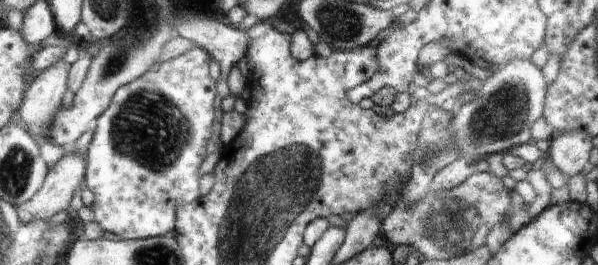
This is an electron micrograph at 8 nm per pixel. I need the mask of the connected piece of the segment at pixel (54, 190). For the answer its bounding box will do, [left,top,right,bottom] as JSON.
[18,150,87,225]

